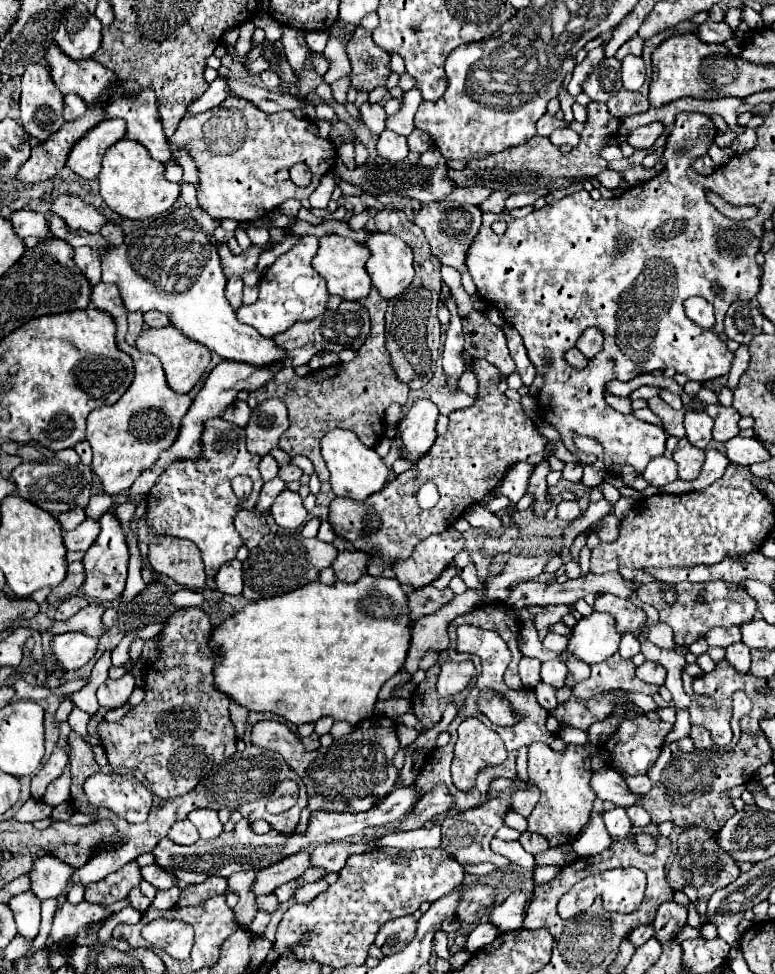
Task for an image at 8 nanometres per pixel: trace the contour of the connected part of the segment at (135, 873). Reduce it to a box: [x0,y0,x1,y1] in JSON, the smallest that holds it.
[84,860,142,906]

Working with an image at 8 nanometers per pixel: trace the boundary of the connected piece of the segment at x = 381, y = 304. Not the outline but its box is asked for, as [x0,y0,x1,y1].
[247,288,410,482]

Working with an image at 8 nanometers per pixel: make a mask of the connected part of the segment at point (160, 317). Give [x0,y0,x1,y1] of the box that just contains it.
[144,312,170,328]

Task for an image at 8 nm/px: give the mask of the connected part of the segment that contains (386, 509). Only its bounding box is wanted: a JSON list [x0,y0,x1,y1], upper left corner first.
[328,360,548,566]

